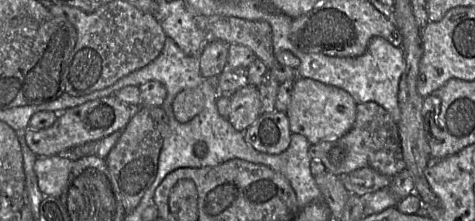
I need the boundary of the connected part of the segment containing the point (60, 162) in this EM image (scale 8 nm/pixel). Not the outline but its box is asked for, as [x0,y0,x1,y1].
[34,155,74,198]

